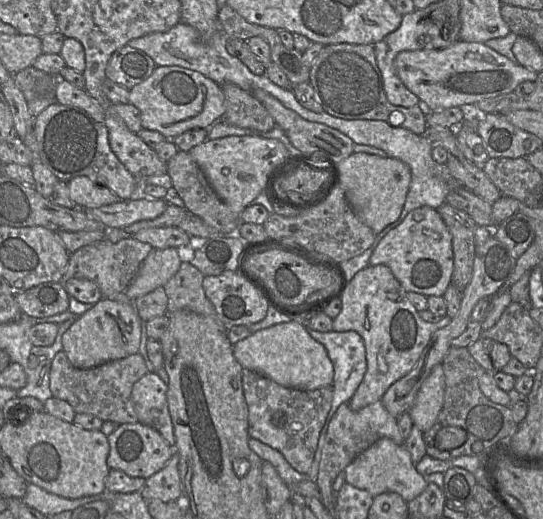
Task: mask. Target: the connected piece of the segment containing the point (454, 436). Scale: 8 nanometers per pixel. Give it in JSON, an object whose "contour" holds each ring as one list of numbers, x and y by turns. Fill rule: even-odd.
{"contour":[[436,422,425,434,426,454,432,458,447,461,449,450,456,449,466,441,466,433,455,426,442,426]]}

